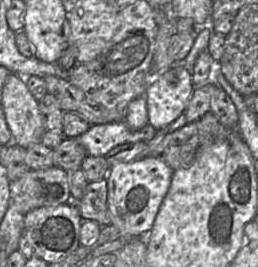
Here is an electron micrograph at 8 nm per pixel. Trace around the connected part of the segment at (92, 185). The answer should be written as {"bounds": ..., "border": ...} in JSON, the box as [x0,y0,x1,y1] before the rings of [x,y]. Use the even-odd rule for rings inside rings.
{"bounds":[74,178,111,227],"border":[[[105,178],[88,182],[83,197],[74,202],[82,219],[93,220],[101,227],[111,225],[107,206],[107,182]]]}

